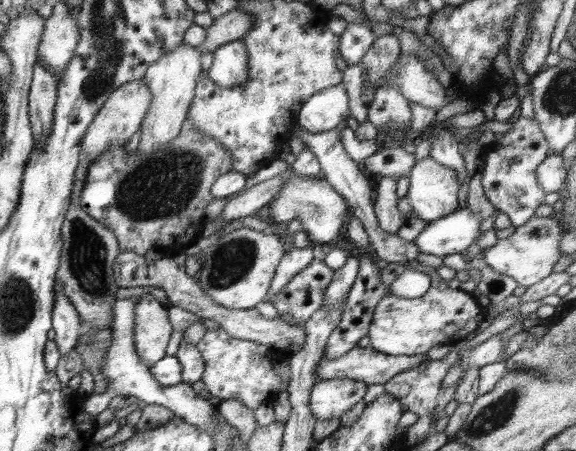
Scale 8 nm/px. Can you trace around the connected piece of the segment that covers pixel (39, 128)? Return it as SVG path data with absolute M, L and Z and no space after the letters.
M36 63L28 94L29 123L34 144L44 143L52 132L56 97L57 80L45 67Z

